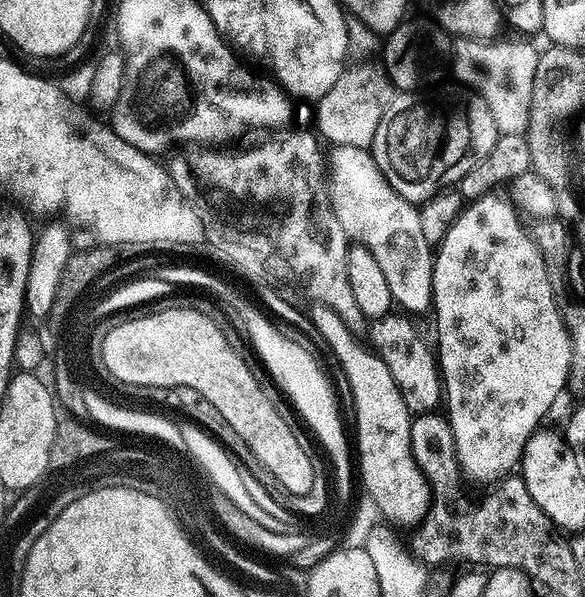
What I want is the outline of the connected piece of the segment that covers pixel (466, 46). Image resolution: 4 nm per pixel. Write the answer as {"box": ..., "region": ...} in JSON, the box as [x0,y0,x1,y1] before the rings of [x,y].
{"box":[454,38,540,135],"region":[[[505,38],[497,39],[495,42],[489,42],[487,40],[469,40],[461,39],[458,46],[454,48],[454,56],[456,52],[456,76],[461,80],[465,89],[476,92],[484,101],[486,106],[490,110],[490,114],[494,114],[494,126],[496,127],[499,135],[525,135],[528,131],[528,123],[530,122],[530,98],[534,94],[534,74],[538,70],[538,62],[540,61],[540,52],[538,48],[535,48],[532,44],[515,44],[512,40],[504,40]]]}

